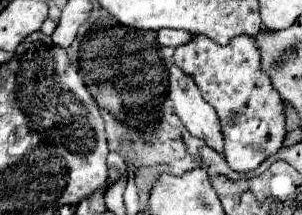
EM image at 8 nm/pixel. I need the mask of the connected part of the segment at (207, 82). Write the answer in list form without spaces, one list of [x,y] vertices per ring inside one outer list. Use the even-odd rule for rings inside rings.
[[[198,35],[188,45],[176,47],[174,63],[192,77],[202,97],[216,109],[224,131],[224,157],[234,171],[254,171],[262,161],[282,149],[286,137],[284,101],[272,87],[270,77],[260,69],[260,53],[252,37],[234,37],[222,47]]]

